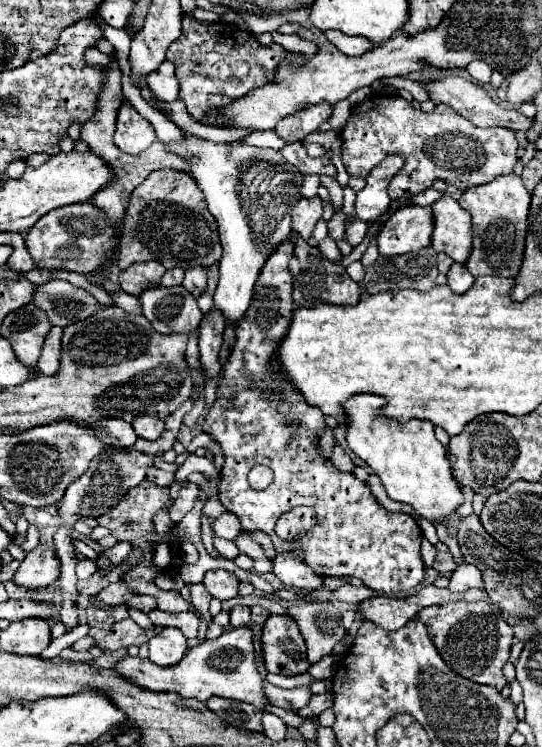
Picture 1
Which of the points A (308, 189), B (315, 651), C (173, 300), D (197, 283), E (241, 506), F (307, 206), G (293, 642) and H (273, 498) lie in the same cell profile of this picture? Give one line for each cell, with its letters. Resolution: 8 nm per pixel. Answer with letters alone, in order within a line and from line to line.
A
B
C
D
E H
F
G

